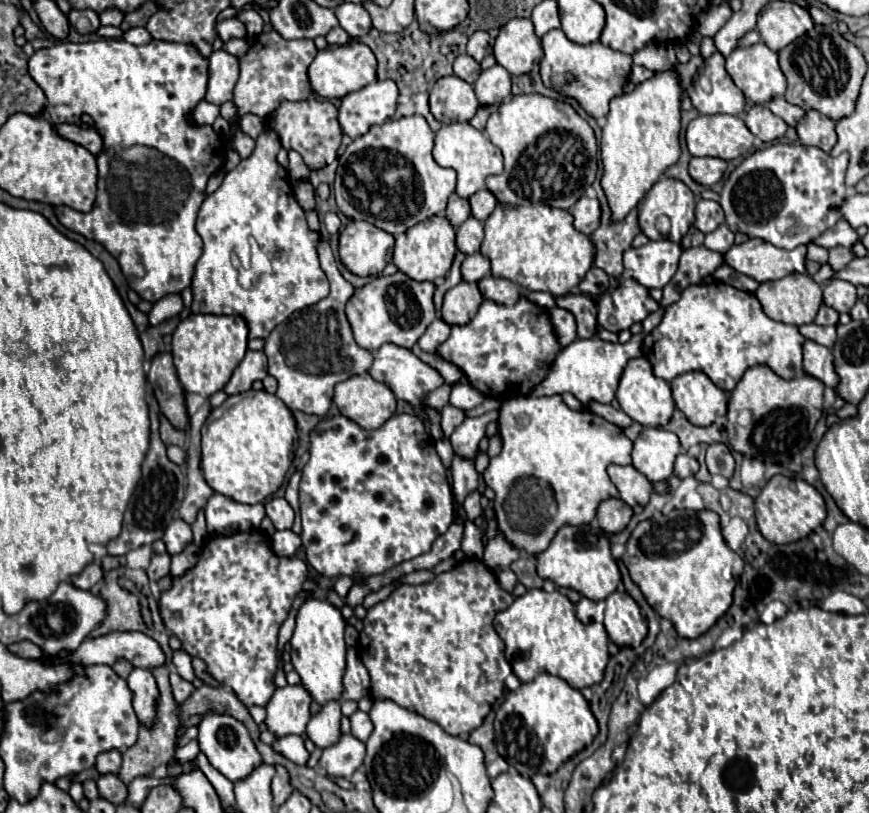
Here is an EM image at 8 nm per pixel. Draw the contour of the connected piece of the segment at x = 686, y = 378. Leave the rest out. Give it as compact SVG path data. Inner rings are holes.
M687 372L671 382L675 406L693 426L709 426L727 414L727 394L703 372Z

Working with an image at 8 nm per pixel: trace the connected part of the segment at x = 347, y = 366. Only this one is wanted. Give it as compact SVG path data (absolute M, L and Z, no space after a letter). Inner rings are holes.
M327 240L319 242L317 252L319 252L321 268L329 278L331 294L321 302L317 302L315 306L309 306L303 312L299 312L295 320L287 320L279 324L265 340L267 346L263 352L269 358L269 374L279 382L275 394L291 410L325 416L331 406L333 386L355 374L367 372L373 362L373 354L357 346L349 320L345 316L345 304L353 296L355 288L341 276Z

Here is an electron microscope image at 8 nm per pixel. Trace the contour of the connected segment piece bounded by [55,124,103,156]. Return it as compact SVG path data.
M57 124L55 128L63 138L85 146L95 156L103 150L103 138L95 128L79 128L75 124Z

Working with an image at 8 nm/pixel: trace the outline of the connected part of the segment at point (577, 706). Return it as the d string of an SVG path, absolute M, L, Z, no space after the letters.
M539 674L535 680L507 692L495 716L497 752L521 776L555 772L565 760L587 748L597 734L597 720L583 694L551 674Z

